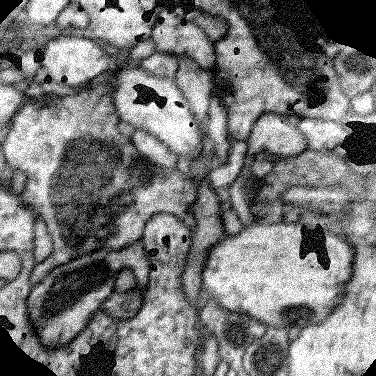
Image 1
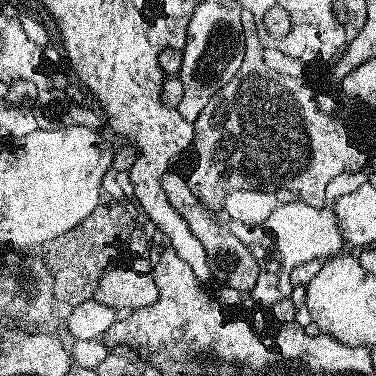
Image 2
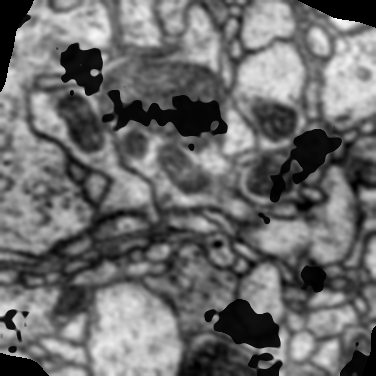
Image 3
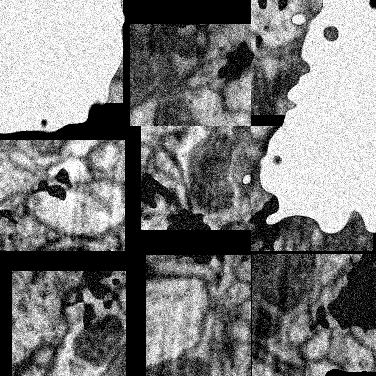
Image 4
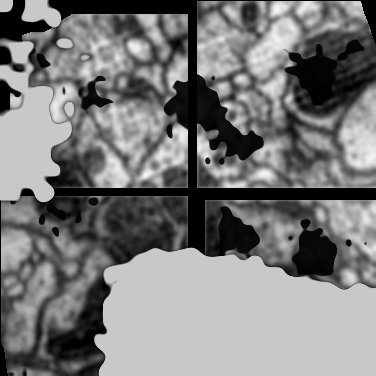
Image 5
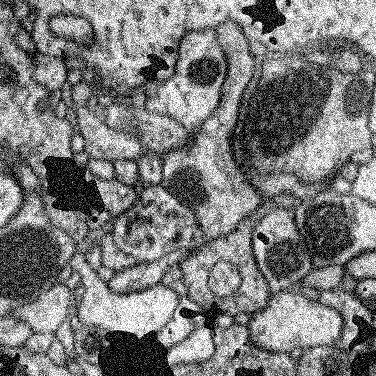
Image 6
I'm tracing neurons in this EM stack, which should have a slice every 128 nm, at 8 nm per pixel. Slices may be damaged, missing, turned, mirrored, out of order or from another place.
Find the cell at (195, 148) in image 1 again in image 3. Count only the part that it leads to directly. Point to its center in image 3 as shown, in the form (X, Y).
(269, 85)

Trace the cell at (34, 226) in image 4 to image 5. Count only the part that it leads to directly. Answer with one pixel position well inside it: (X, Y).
(89, 49)

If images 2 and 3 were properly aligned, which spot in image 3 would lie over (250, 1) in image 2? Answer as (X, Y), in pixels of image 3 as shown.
(33, 67)

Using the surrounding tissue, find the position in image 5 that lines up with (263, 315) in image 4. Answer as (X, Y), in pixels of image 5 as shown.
(332, 20)

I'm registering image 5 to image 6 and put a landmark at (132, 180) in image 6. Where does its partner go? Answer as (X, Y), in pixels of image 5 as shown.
(253, 180)

